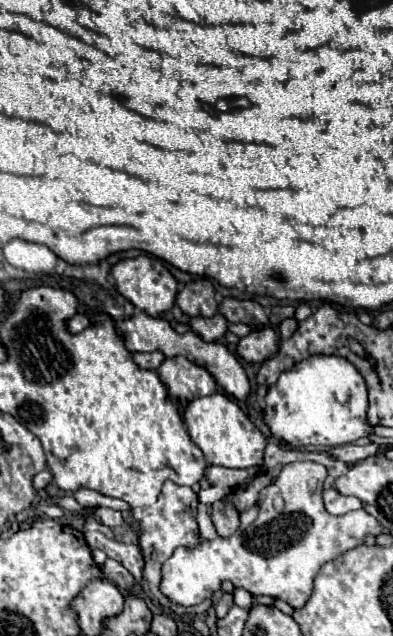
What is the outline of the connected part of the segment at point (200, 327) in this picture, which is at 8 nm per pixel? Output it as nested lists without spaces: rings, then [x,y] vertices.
[[[214,314],[214,316],[210,316],[210,318],[206,318],[206,316],[196,316],[196,318],[190,320],[190,326],[192,326],[192,330],[194,330],[202,340],[206,340],[206,342],[216,342],[216,340],[220,340],[220,338],[226,334],[226,330],[228,330],[228,320],[224,320],[224,316],[220,316],[220,314]]]

